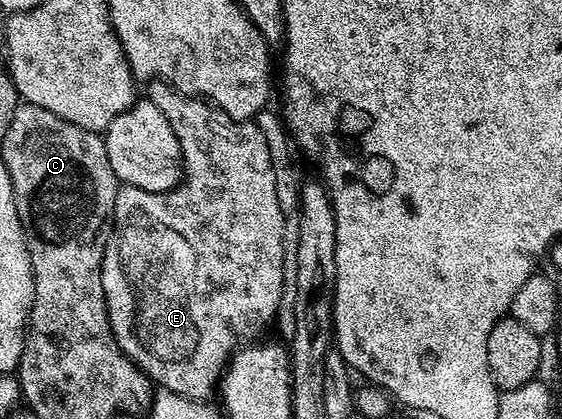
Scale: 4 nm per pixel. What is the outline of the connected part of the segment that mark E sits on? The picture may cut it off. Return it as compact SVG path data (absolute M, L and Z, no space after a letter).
M161 79L150 80L146 87L146 98L150 99L153 105L157 105L161 113L165 113L169 125L173 125L173 133L177 133L177 141L181 145L183 154L185 174L182 183L174 187L172 191L146 191L126 185L120 186L115 198L115 214L107 236L107 248L103 258L103 288L107 302L107 320L111 323L111 332L117 345L145 372L152 384L158 385L162 390L172 391L190 399L207 401L212 398L210 395L214 391L216 394L232 355L240 347L256 342L262 336L259 334L267 326L271 327L276 322L283 281L282 261L286 221L277 201L277 181L274 180L265 133L261 133L261 129L254 121L229 117L229 113L225 113L215 104L207 102L206 99L183 95Z

